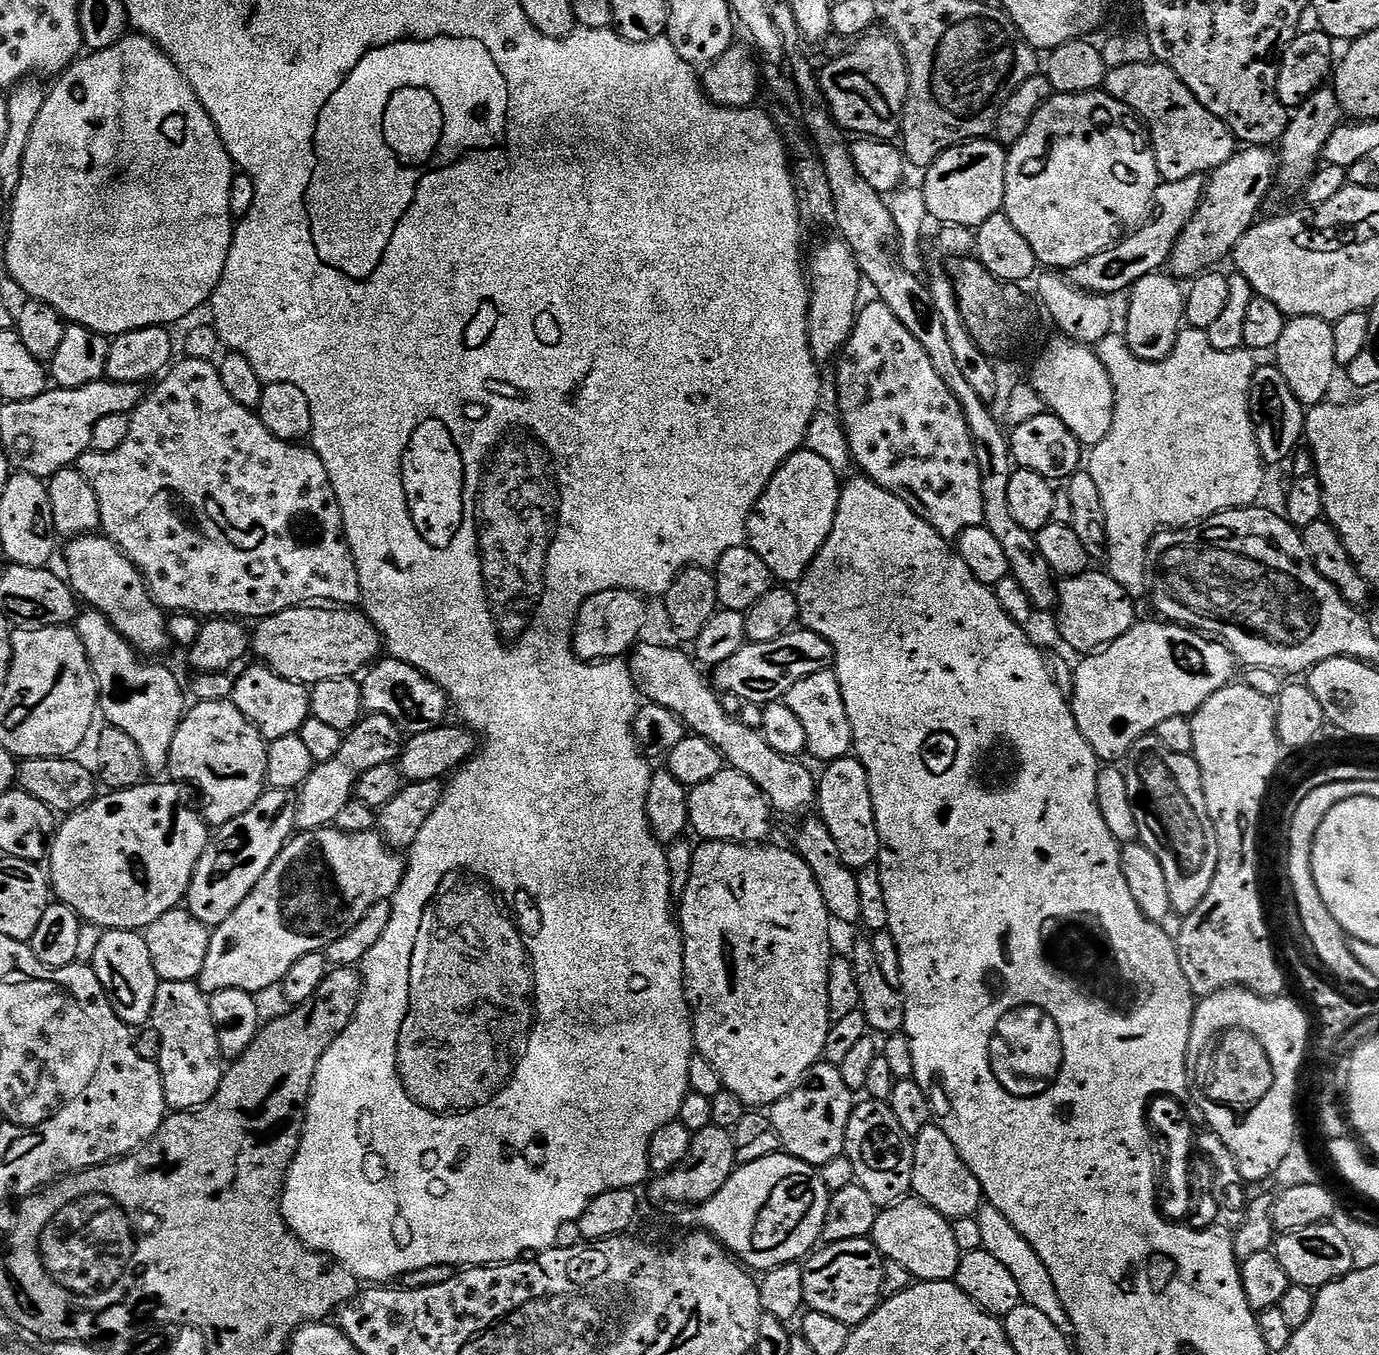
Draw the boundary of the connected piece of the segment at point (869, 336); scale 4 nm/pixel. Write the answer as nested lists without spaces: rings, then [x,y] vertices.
[[[879,298],[873,299],[873,304],[866,304],[856,313],[856,325],[853,326],[848,341],[844,343],[843,348],[838,353],[840,365],[836,368],[837,406],[835,405],[835,407],[838,409],[840,421],[844,424],[844,433],[852,451],[855,467],[882,490],[892,492],[898,498],[902,498],[902,502],[906,502],[906,506],[910,506],[910,510],[914,510],[930,526],[934,526],[934,530],[938,530],[938,534],[943,536],[945,540],[955,541],[966,530],[979,528],[984,523],[982,478],[978,474],[978,466],[971,455],[960,456],[960,432],[962,436],[960,404],[954,398],[954,394],[950,394],[946,382],[942,382],[942,378],[938,378],[938,370],[934,370],[930,358],[926,358],[926,350],[922,350],[922,346],[918,346],[918,338],[914,338],[914,334],[910,334],[910,330],[906,330],[906,326],[902,326],[902,322],[898,322],[898,318],[894,318],[890,306],[883,304]]]

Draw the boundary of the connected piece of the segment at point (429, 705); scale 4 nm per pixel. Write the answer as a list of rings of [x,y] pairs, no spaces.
[[[377,659],[363,673],[360,689],[365,713],[386,714],[386,718],[394,718],[394,722],[408,734],[441,727],[445,723],[444,715],[450,712],[448,693],[425,672],[401,660]]]

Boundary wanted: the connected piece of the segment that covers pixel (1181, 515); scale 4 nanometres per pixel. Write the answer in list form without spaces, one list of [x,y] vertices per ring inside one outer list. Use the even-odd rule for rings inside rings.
[[[1185,327],[1176,337],[1176,344],[1172,347],[1172,353],[1165,360],[1143,360],[1129,350],[1128,341],[1123,335],[1113,334],[1107,336],[1098,345],[1100,361],[1106,366],[1108,377],[1114,390],[1114,414],[1112,415],[1112,429],[1108,437],[1104,439],[1102,451],[1104,451],[1104,472],[1098,470],[1092,472],[1095,484],[1098,486],[1098,494],[1102,494],[1102,510],[1106,510],[1106,571],[1109,576],[1118,582],[1118,586],[1126,589],[1129,596],[1139,597],[1139,592],[1146,584],[1144,563],[1148,553],[1148,543],[1153,540],[1157,532],[1171,530],[1173,528],[1186,528],[1208,520],[1219,512],[1228,512],[1231,508],[1253,507],[1258,498],[1258,490],[1262,487],[1263,476],[1266,473],[1266,465],[1256,441],[1256,424],[1252,419],[1252,411],[1248,405],[1248,391],[1252,388],[1252,379],[1258,367],[1257,357],[1247,350],[1238,352],[1219,352],[1210,346],[1210,338],[1203,328]]]

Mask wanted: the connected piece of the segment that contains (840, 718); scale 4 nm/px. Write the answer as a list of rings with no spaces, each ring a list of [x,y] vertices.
[[[835,671],[810,674],[810,678],[794,682],[782,703],[794,710],[794,715],[806,729],[806,752],[809,757],[812,755],[816,760],[831,762],[841,760],[853,751],[850,718],[846,718],[846,702],[842,702],[842,686]]]

